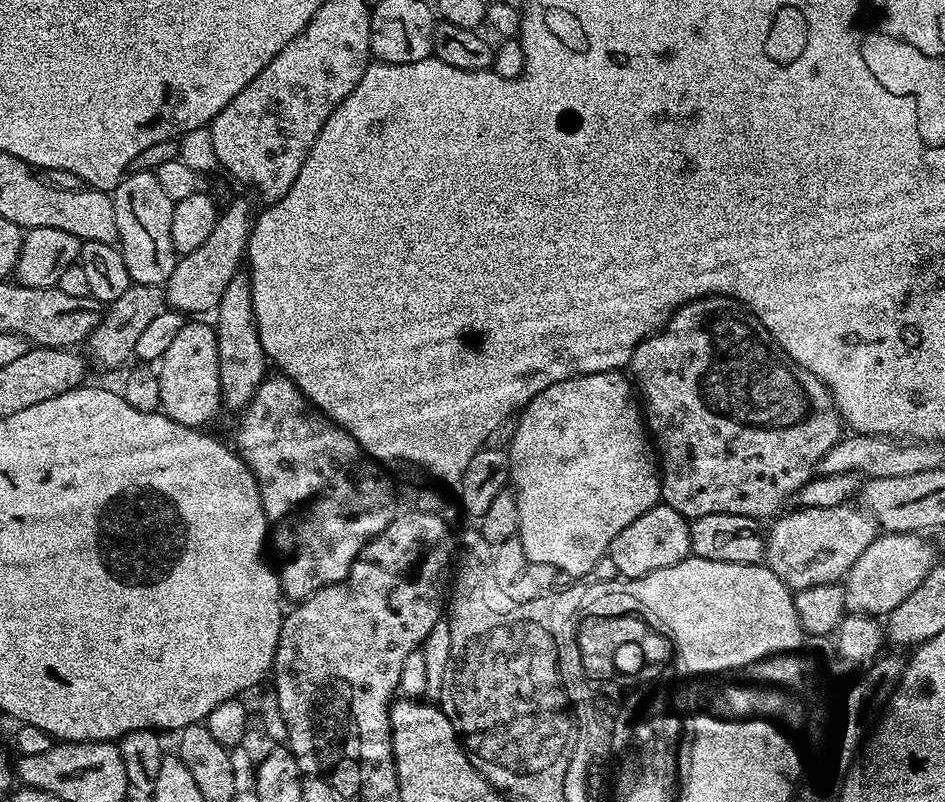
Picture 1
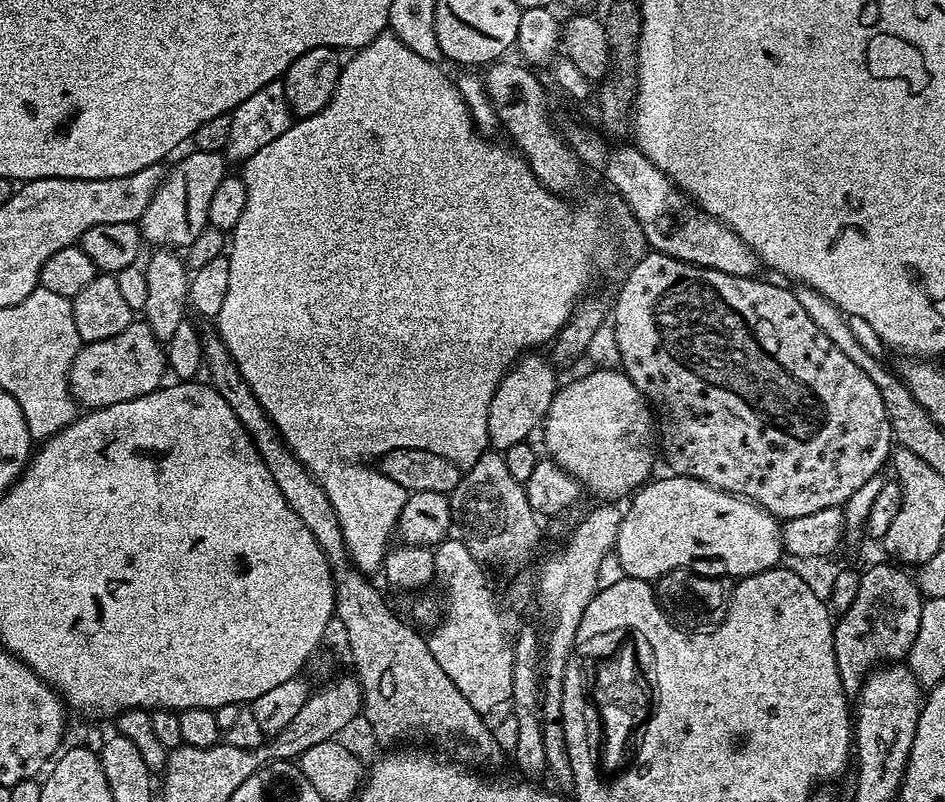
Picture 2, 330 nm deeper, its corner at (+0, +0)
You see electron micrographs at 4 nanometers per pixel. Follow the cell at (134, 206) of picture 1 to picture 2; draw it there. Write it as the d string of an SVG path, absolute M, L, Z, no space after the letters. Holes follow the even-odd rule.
M219 151L216 152L192 152L189 156L184 156L172 169L163 173L160 184L154 190L154 194L150 198L150 204L146 206L146 210L142 213L138 221L140 235L145 241L148 240L152 246L167 246L172 250L187 249L190 242L194 242L194 238L198 238L198 234L202 234L204 228L209 227L208 211L210 210L210 194L214 194L214 190L218 186L218 182L222 182L222 178L226 174L226 160Z

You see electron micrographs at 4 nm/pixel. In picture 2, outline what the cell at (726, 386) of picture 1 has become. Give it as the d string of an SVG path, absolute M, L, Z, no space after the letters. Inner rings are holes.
M649 251L649 252L648 252L648 253L647 253L647 254L645 254L645 255L643 255L643 256L641 256L641 257L640 257L640 259L639 259L639 260L637 260L637 261L635 261L635 263L633 263L633 264L632 264L632 265L631 265L631 267L629 267L629 268L632 268L632 269L630 269L630 270L629 270L629 272L628 272L628 277L626 277L626 278L625 278L625 280L624 280L624 285L622 285L622 286L621 286L621 288L620 288L620 293L618 293L618 294L617 294L617 296L616 296L616 304L615 304L615 300L614 300L614 307L613 307L613 308L612 308L612 309L611 309L611 312L610 312L610 325L611 325L611 328L612 328L612 329L613 329L613 331L615 331L615 332L616 332L616 336L617 336L617 342L618 342L618 354L619 354L619 355L620 355L620 365L619 365L619 367L620 367L620 368L621 368L621 369L622 369L622 370L623 370L623 372L624 372L624 373L626 373L626 374L627 374L627 376L628 376L628 377L629 377L629 378L630 378L630 382L634 382L634 386L638 386L638 390L639 390L639 391L640 391L640 393L641 393L641 394L643 394L643 396L644 396L644 399L645 399L645 400L647 400L647 401L648 401L648 403L649 403L649 405L651 405L651 407L652 407L652 408L653 408L653 409L654 409L654 416L655 416L655 419L656 419L656 420L657 420L657 421L658 421L658 448L659 448L659 451L660 451L660 452L661 452L661 453L662 453L662 460L665 460L665 462L666 462L666 463L668 463L668 468L667 468L667 471L668 471L668 472L669 472L669 473L671 473L671 475L674 475L674 476L692 476L692 477L694 477L694 478L695 478L695 480L700 480L700 481L702 481L702 483L703 483L703 484L709 484L709 485L710 485L710 486L714 486L714 487L715 487L715 488L720 488L720 489L721 489L721 490L722 490L722 491L724 491L724 492L729 492L729 493L730 493L730 494L734 494L734 495L735 495L735 496L744 496L744 497L746 497L746 498L747 498L747 499L748 499L748 500L752 500L752 501L754 501L754 502L755 502L755 504L757 504L757 505L758 505L758 506L762 506L762 507L763 507L763 508L764 508L764 509L765 509L765 510L766 510L766 511L767 511L767 512L769 512L769 514L771 514L771 516L774 516L774 517L776 517L776 519L777 519L777 521L780 521L780 522L783 522L783 521L786 521L786 520L789 520L789 519L790 519L790 518L803 518L803 517L804 517L804 515L806 515L806 514L814 514L814 513L816 513L816 512L817 512L817 511L818 511L818 510L826 510L826 509L827 509L827 508L838 508L838 507L841 507L841 506L842 506L842 505L844 505L844 503L846 503L846 501L847 501L847 500L848 500L848 499L849 499L849 498L850 498L850 494L854 494L854 490L859 490L859 489L860 489L860 488L861 488L861 487L862 487L862 486L863 486L863 485L864 485L864 484L865 484L865 482L870 482L870 478L872 478L872 477L874 477L874 476L877 476L877 475L879 475L879 474L880 474L880 473L881 473L881 470L882 470L882 469L880 469L880 467L882 467L882 466L883 466L883 464L885 464L885 465L887 465L887 464L888 464L888 463L889 463L889 460L890 460L890 457L891 457L891 455L892 455L892 453L893 453L893 451L894 451L894 439L893 439L893 437L892 437L892 432L891 432L891 428L890 428L890 422L889 422L889 421L888 421L888 420L887 420L887 414L886 414L886 409L885 409L885 407L884 407L884 405L883 405L883 404L882 404L882 397L881 397L881 395L880 395L880 394L879 394L879 388L878 388L878 386L874 386L874 384L873 384L873 383L872 383L872 382L871 382L871 380L870 380L870 378L868 378L868 377L867 377L867 376L866 376L866 374L865 374L865 373L864 373L864 372L863 372L863 370L861 370L861 369L859 369L859 368L858 368L858 366L856 366L856 365L855 365L855 364L854 364L854 362L852 362L852 361L850 361L850 360L849 360L849 358L846 358L846 355L844 355L844 354L842 354L842 352L841 352L841 351L840 351L840 350L838 350L838 348L837 348L837 347L836 347L836 346L834 346L834 344L833 344L833 342L830 342L830 340L829 340L829 338L826 338L826 336L825 336L825 334L822 334L822 330L818 330L818 328L817 328L817 327L816 327L816 326L814 326L814 321L813 321L813 319L812 319L812 318L810 318L810 316L809 316L809 314L807 314L807 313L806 313L806 312L805 312L805 310L803 310L803 308L802 308L802 305L801 305L801 303L799 303L799 302L798 302L798 299L797 299L797 298L795 298L795 294L794 294L794 292L793 292L793 289L792 289L792 288L791 288L791 287L788 287L788 286L785 286L785 285L784 285L784 284L783 284L783 283L780 283L780 284L781 284L781 285L780 285L780 284L767 284L767 282L766 282L766 281L764 281L764 280L760 280L760 279L761 279L761 278L753 278L753 277L750 277L750 276L735 276L735 275L734 275L734 274L722 274L722 270L710 270L710 269L709 269L709 268L703 268L703 267L702 267L702 266L698 266L698 265L697 265L697 264L687 264L687 263L686 263L686 262L682 262L682 261L681 261L681 260L675 260L675 259L674 259L674 258L670 258L670 257L669 257L669 256L667 256L667 255L666 255L666 254L662 254L662 253L661 253L661 252L653 252L653 251Z

